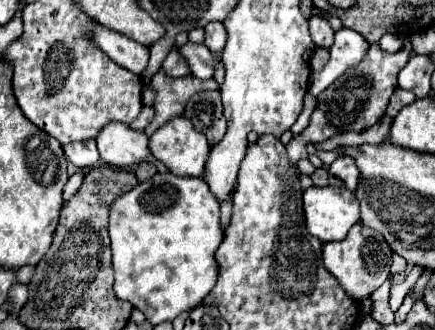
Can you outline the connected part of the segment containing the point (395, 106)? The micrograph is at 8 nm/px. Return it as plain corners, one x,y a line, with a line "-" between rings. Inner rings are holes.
398,88
396,90
396,94
390,98
390,104
388,104
388,110
386,110
386,116
392,120
404,106
408,106
408,104
412,104
416,100
416,96
414,94
410,94
410,92
406,92
406,90
402,90
402,88

